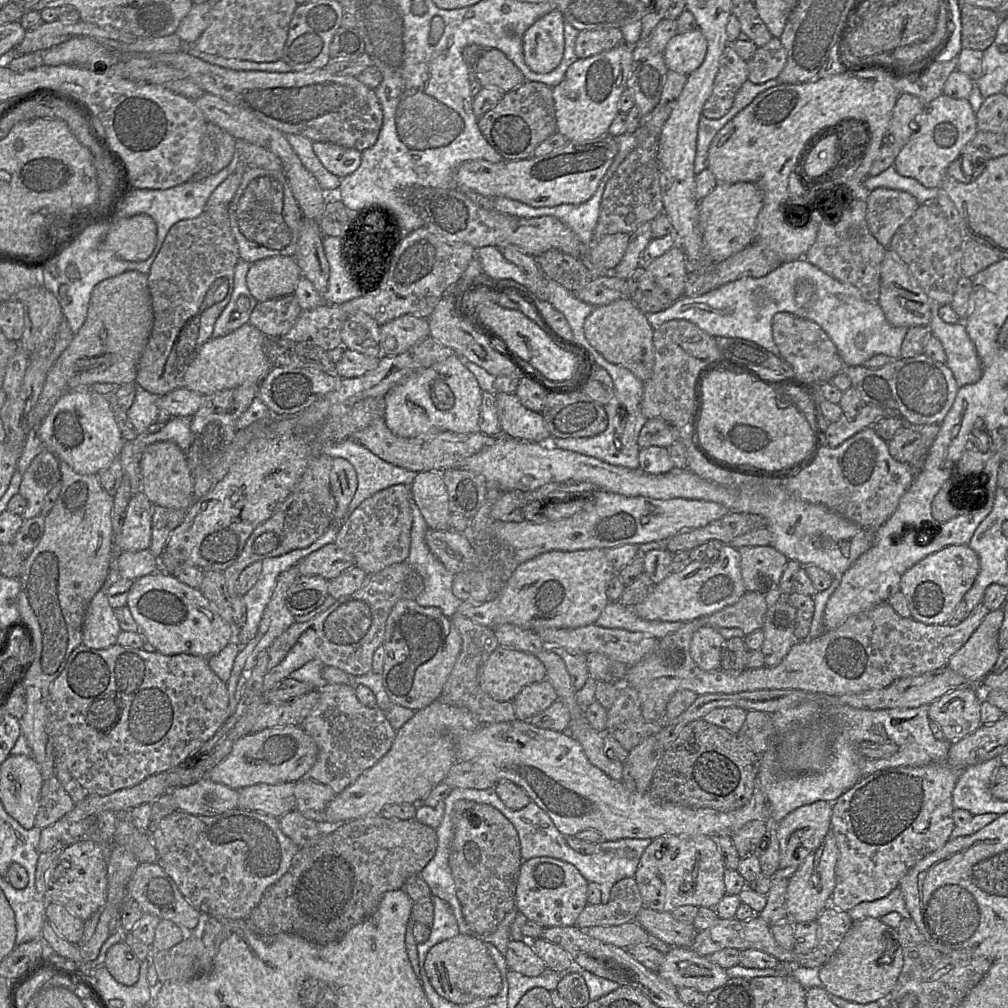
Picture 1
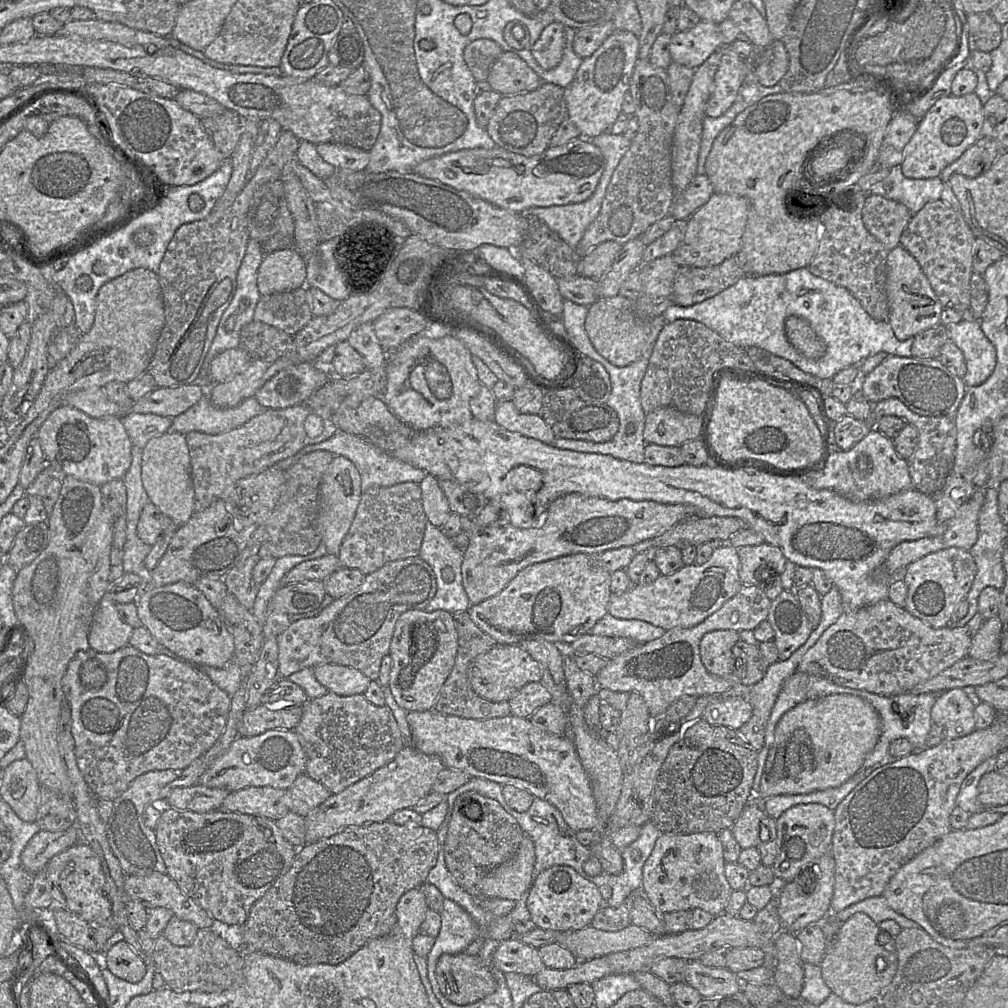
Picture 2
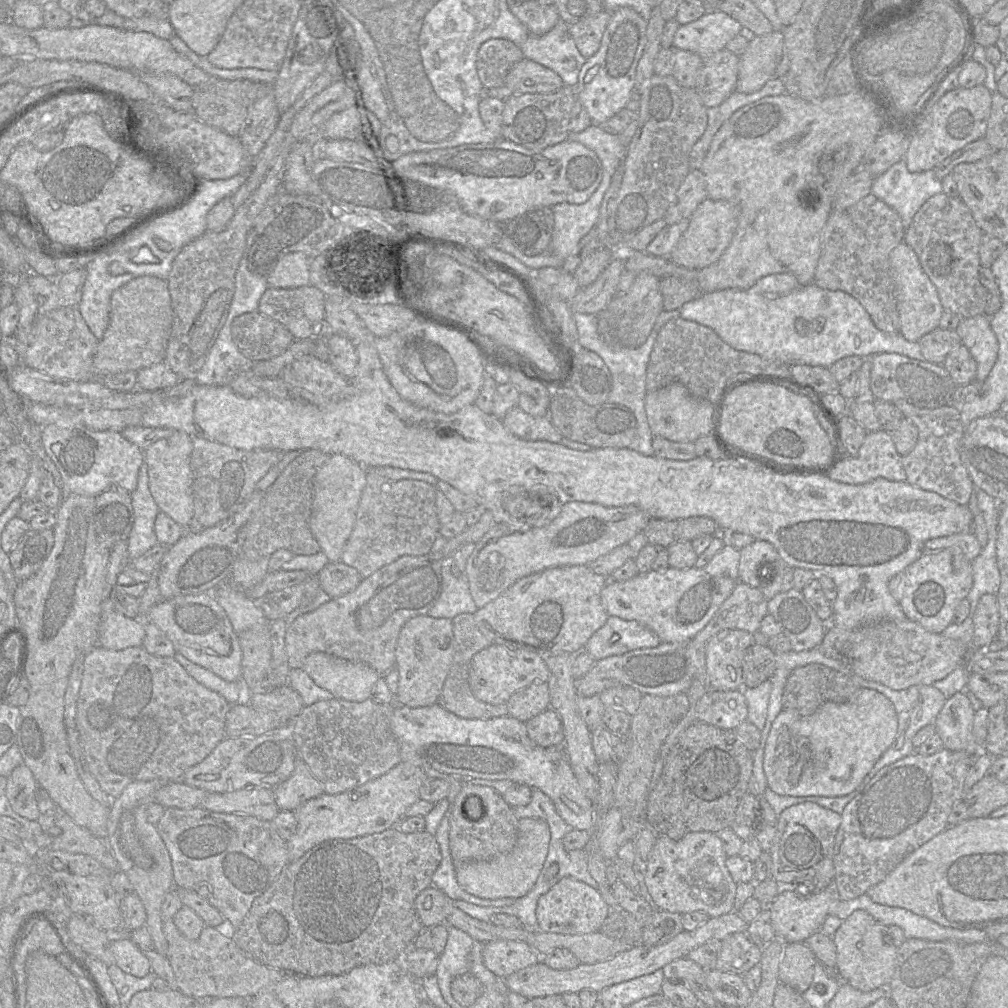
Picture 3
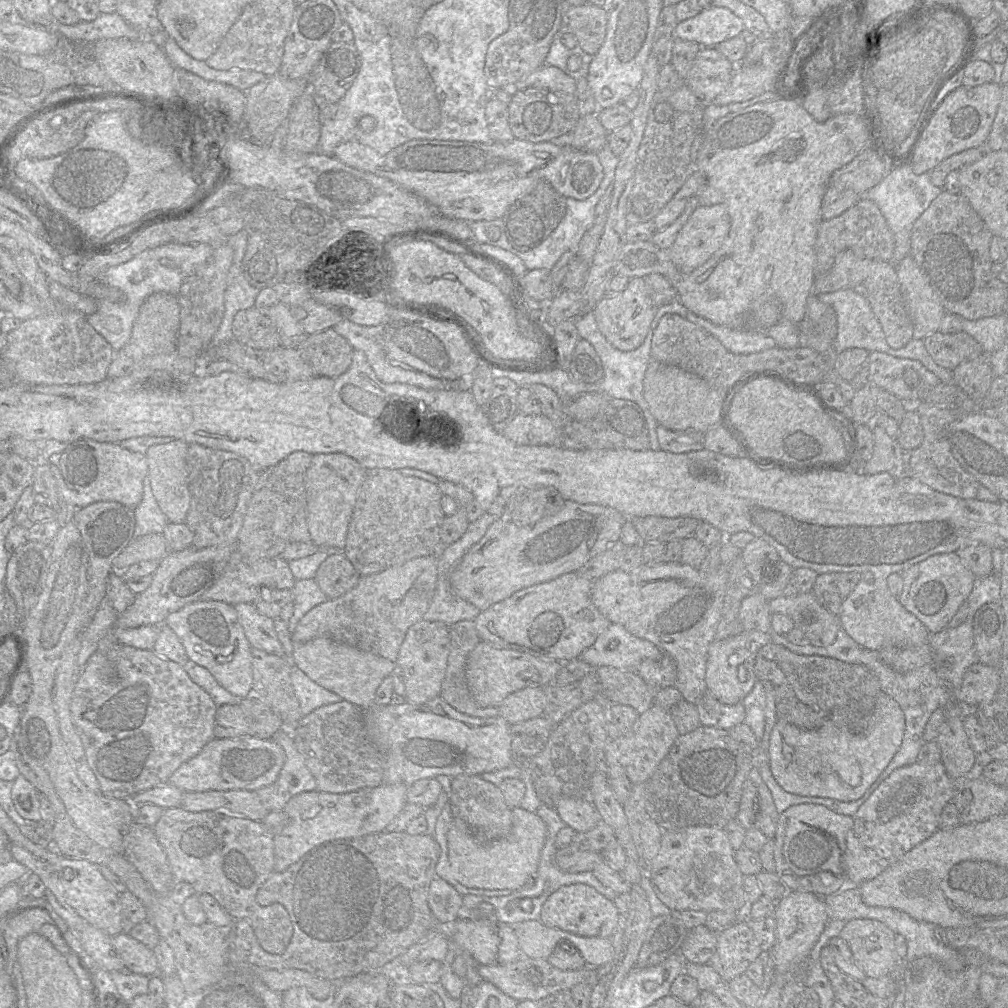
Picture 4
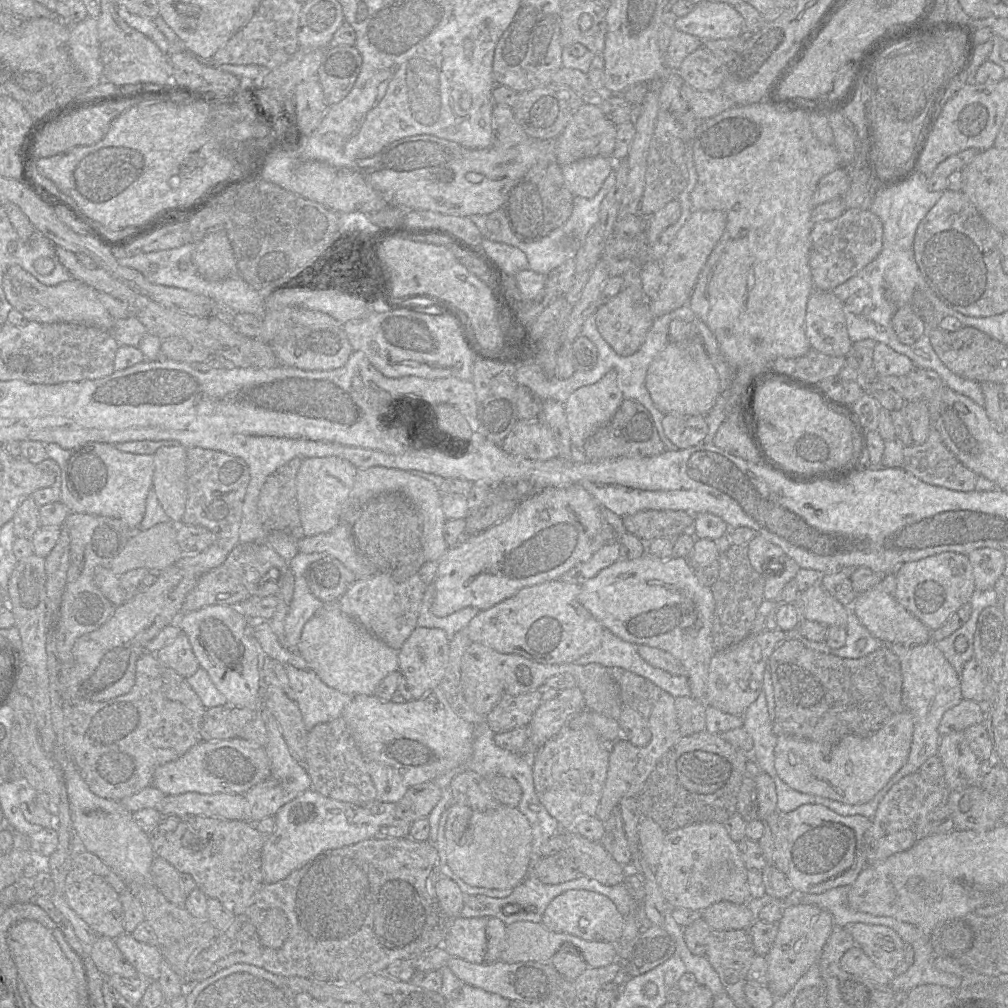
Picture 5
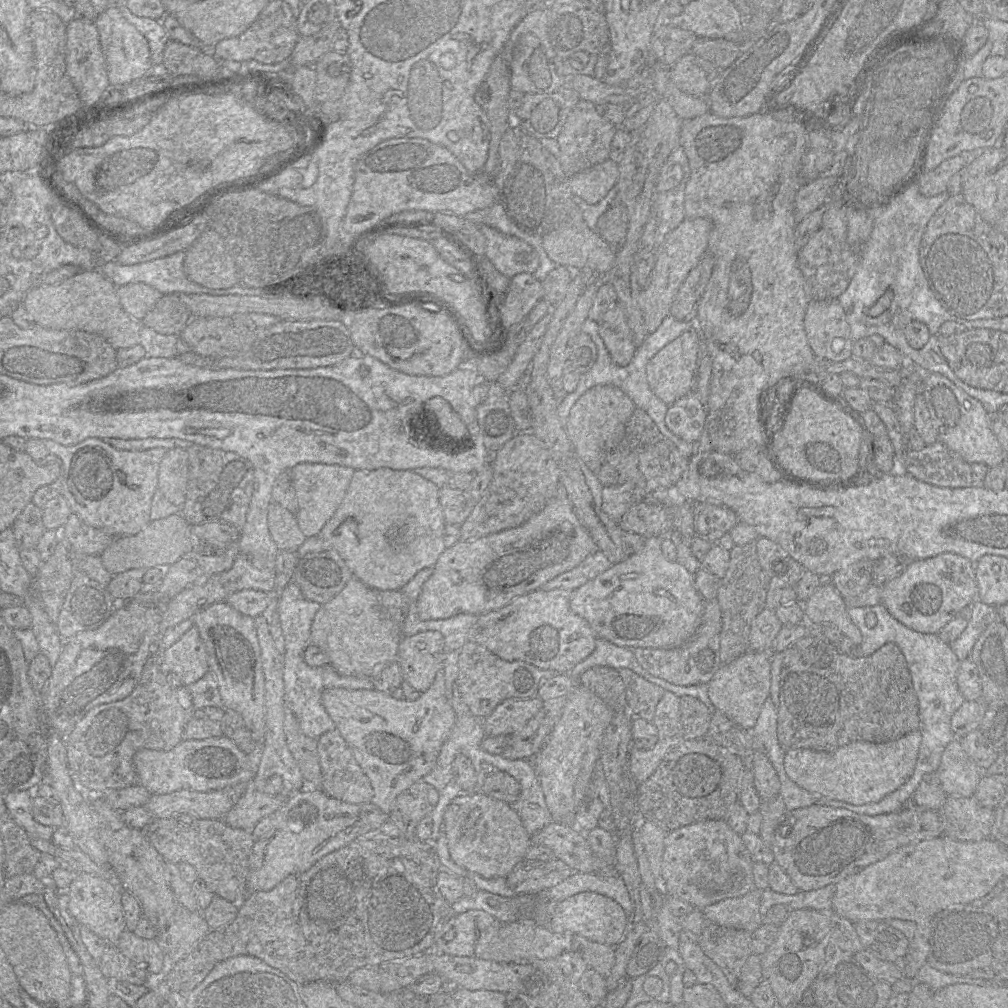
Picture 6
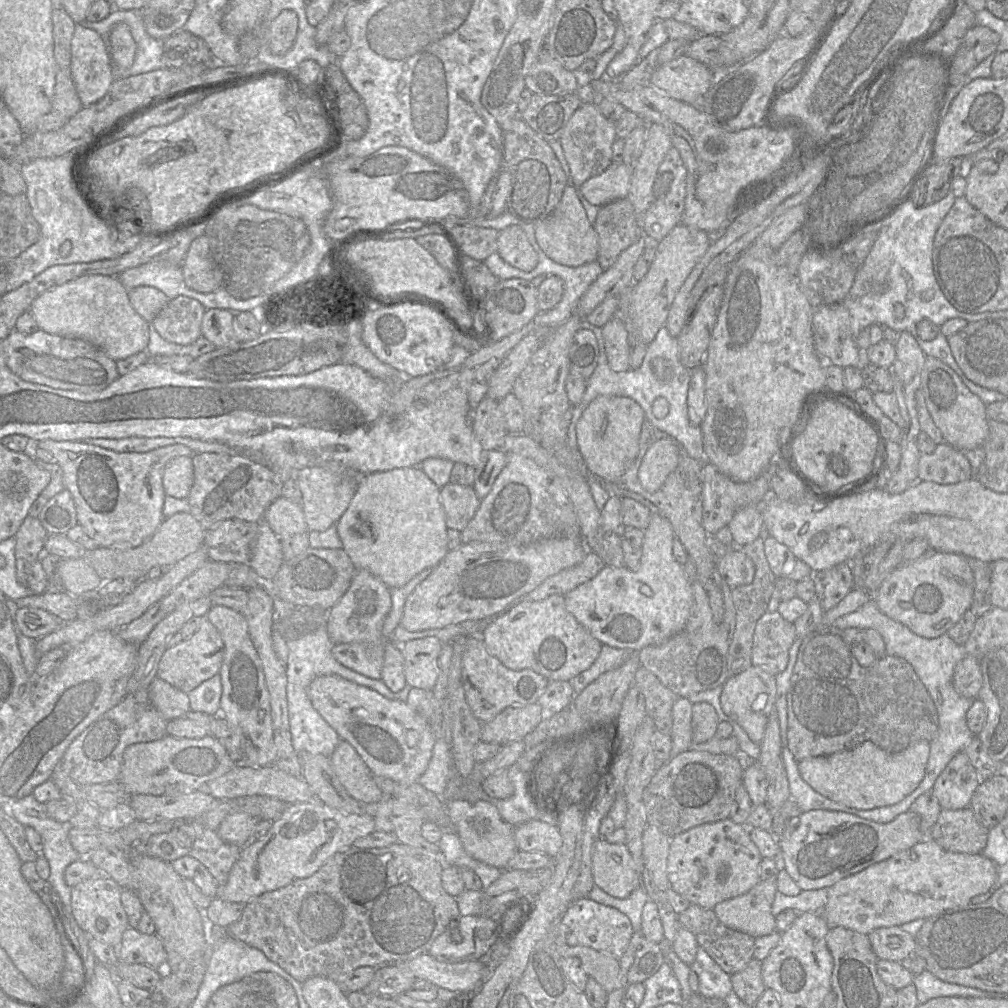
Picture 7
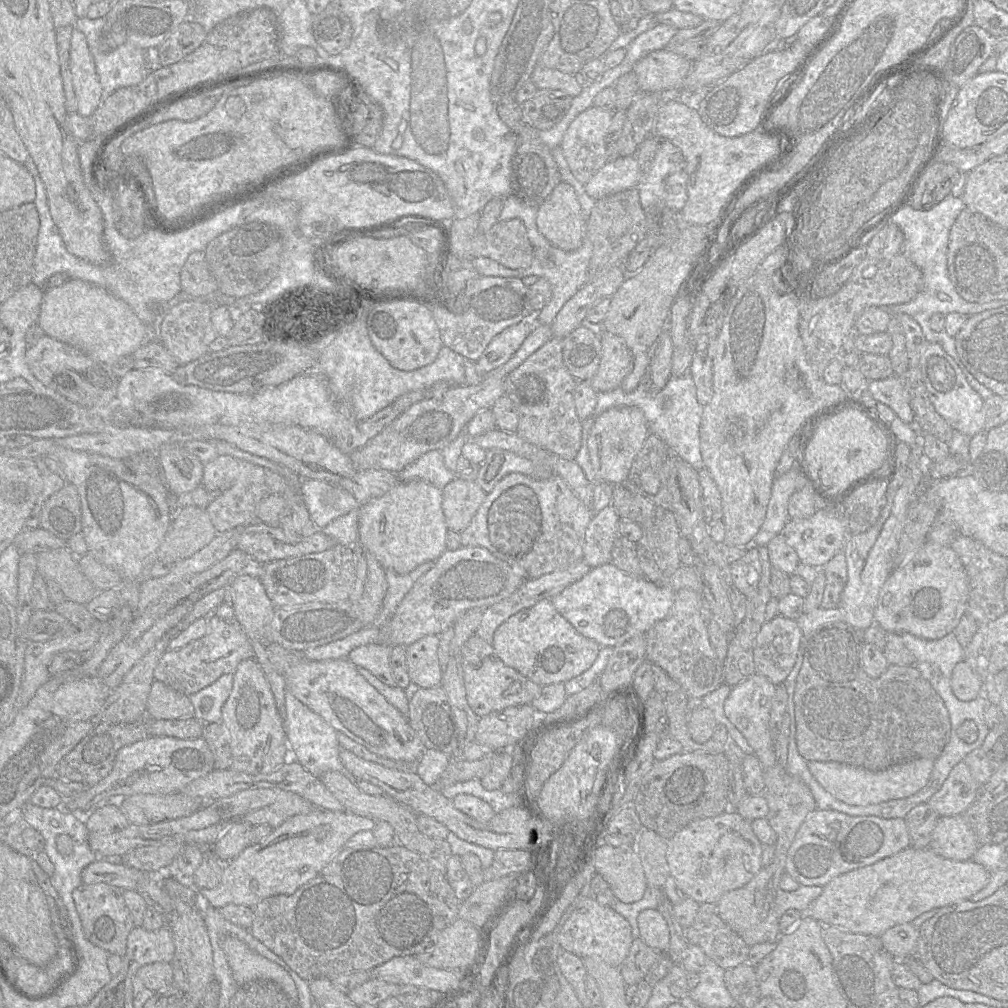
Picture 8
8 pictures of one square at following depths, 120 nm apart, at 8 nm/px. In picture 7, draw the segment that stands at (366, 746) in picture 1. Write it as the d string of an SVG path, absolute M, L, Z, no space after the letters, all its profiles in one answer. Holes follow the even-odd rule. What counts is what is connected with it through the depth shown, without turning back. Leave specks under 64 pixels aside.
M340 738L329 757L333 770L350 796L365 803L379 802L384 793L355 748Z

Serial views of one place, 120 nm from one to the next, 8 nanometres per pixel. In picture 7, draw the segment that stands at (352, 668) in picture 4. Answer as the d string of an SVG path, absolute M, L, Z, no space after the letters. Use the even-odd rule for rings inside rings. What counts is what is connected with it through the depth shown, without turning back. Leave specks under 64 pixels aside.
M357 569L343 597L328 611L326 630L334 644L385 644L382 627L392 606L390 589L368 570Z

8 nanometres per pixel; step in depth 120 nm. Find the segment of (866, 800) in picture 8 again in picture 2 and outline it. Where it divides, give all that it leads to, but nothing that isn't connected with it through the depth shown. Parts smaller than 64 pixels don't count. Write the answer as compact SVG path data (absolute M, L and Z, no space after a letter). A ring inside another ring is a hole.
M832 694L808 699L788 710L778 721L774 742L769 749L761 777L758 797L766 799L782 794L806 794L837 787L852 777L875 748L881 733L881 721L873 706L850 694Z

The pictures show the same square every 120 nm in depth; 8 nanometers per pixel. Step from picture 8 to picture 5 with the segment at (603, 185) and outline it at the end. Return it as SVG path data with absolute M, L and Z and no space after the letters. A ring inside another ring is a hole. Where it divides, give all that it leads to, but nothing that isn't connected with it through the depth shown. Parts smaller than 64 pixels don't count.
M591 157L561 167L568 189L576 197L593 198L614 169L610 158Z

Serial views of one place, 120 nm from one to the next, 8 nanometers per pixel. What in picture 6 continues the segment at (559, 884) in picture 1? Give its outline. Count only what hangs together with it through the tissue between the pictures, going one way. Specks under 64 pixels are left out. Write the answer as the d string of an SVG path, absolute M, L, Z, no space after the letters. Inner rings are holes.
M586 891L560 901L553 911L548 927L554 933L574 933L588 940L616 947L625 935L627 916L613 899Z

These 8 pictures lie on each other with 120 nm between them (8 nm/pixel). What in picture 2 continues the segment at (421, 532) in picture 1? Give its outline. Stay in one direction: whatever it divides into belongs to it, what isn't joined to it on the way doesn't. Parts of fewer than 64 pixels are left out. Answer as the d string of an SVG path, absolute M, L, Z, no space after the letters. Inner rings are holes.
M426 520L426 527L418 556L433 569L436 575L437 591L433 599L426 606L425 611L445 610L451 614L457 614L468 611L472 605L462 584L463 550L455 546L452 539L443 533L442 528L438 528Z

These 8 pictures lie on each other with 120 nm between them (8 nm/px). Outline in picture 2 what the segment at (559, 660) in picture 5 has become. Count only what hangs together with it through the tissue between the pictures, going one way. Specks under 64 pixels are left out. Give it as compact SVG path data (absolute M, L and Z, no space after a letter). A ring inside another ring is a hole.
M576 553L522 569L497 595L472 604L468 613L474 624L495 639L497 644L522 644L529 640L545 640L565 645L570 639L590 632L607 612L612 595L611 574L598 563L598 555Z

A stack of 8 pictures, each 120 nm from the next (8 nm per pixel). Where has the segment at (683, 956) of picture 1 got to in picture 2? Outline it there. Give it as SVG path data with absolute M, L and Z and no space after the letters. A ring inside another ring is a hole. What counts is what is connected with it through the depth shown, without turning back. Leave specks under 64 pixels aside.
M697 960L687 962L685 983L695 988L703 998L734 994L743 987L736 973L731 972L727 967L708 967Z

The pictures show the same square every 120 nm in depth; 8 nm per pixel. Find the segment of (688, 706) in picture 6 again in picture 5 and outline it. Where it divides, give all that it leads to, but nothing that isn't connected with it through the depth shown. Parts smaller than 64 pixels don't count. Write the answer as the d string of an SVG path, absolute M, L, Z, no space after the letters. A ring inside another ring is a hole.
M690 697L675 698L675 709L682 736L706 730L706 706L704 701Z

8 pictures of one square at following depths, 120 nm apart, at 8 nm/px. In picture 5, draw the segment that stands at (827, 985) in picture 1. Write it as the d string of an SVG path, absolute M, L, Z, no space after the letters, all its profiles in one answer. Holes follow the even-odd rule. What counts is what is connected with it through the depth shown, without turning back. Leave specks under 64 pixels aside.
M854 923L848 927L854 943L880 969L891 972L902 962L904 941L883 925Z

